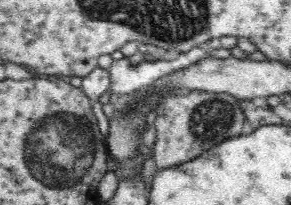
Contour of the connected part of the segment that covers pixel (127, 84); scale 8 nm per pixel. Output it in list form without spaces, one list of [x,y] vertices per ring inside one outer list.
[[[206,44],[206,48],[195,47],[170,61],[143,60],[139,65],[132,66],[126,57],[114,60],[108,68],[111,76],[111,92],[125,96],[137,88],[143,88],[143,86],[149,86],[153,82],[160,81],[171,73],[198,65],[209,57],[213,57],[212,51]]]

